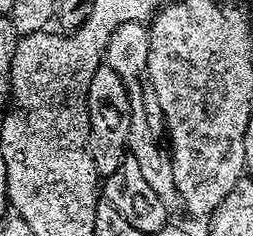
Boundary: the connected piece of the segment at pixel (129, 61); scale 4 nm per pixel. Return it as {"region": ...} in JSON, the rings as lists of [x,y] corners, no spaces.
{"region":[[[128,21],[127,23],[123,23],[122,25],[117,26],[116,30],[112,33],[112,35],[109,36],[109,42],[105,45],[105,51],[103,54],[103,61],[104,64],[107,64],[111,67],[111,71],[115,71],[115,75],[119,75],[119,79],[123,79],[123,83],[127,87],[127,99],[129,100],[129,147],[127,150],[128,156],[131,156],[135,159],[135,163],[139,163],[139,172],[143,174],[143,179],[147,179],[147,183],[151,183],[151,187],[156,191],[156,193],[161,194],[162,198],[169,199],[174,196],[173,191],[173,162],[169,160],[169,154],[167,152],[166,146],[163,144],[163,137],[162,134],[159,132],[157,134],[157,129],[155,126],[153,126],[153,121],[149,117],[145,117],[145,97],[147,101],[147,89],[144,84],[141,85],[137,80],[144,78],[146,76],[145,68],[147,67],[147,51],[149,50],[149,35],[148,30],[146,29],[146,26],[144,24],[141,24],[140,22],[132,22]]]}

